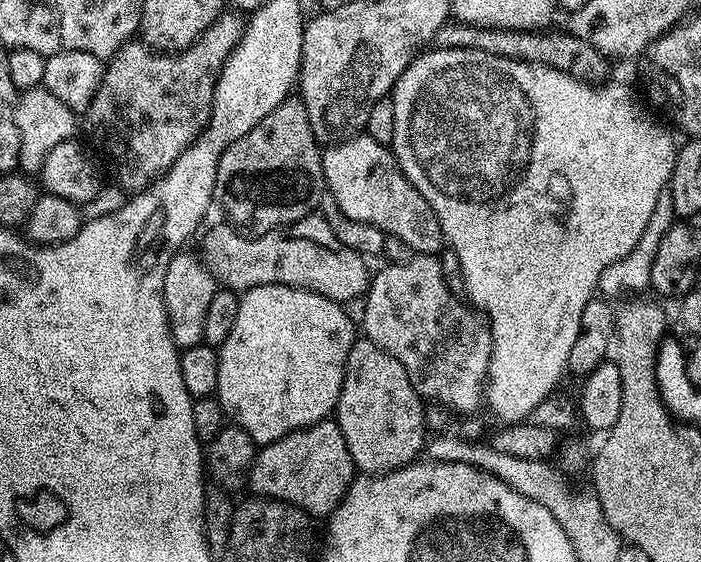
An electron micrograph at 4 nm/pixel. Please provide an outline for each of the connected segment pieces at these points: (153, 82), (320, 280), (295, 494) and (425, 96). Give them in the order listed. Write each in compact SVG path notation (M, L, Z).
M225 10L221 12L220 17L218 17L194 43L189 45L188 48L181 48L180 51L173 53L161 52L157 49L148 47L148 45L143 42L129 42L121 46L120 49L110 57L107 63L105 63L102 82L98 86L94 98L88 103L87 109L83 113L82 120L83 123L84 120L88 123L88 128L92 131L93 138L104 147L105 154L112 159L112 168L116 171L116 178L114 178L115 183L119 185L125 193L135 194L143 192L145 188L149 188L155 180L159 180L169 168L174 166L174 162L178 157L180 157L180 155L199 138L201 132L204 131L204 128L208 125L209 118L212 117L212 99L214 98L214 90L216 89L218 78L220 77L220 71L226 62L226 58L238 46L240 39L244 37L245 23L245 17L241 15L241 13L235 10Z
M323 215L303 216L292 224L284 225L283 228L276 228L273 232L262 232L256 235L245 234L233 227L231 223L223 223L214 225L205 234L202 259L208 265L212 275L225 289L241 293L254 286L285 284L291 288L305 288L307 292L316 292L320 296L337 302L356 299L359 301L367 293L370 285L369 261L365 257L359 256L354 250L350 250L350 246L343 244L334 234L332 227L324 221Z
M335 419L319 420L309 428L300 428L297 432L278 438L273 444L265 444L257 451L256 462L252 465L250 488L255 495L269 500L283 500L308 513L313 518L327 518L336 511L354 483L354 465L350 458L350 450L346 450L346 438L342 438L342 430Z
M433 47L413 59L408 69L396 79L396 86L390 93L394 102L394 142L390 145L390 151L396 157L404 177L419 190L426 202L430 202L440 229L444 231L445 241L450 248L452 244L452 252L464 271L467 299L483 313L492 329L492 361L488 367L486 408L504 426L527 421L539 404L561 387L560 379L568 372L574 338L578 338L582 309L586 302L597 295L599 276L634 250L660 196L665 195L672 183L677 141L672 141L671 134L646 109L640 108L635 94L626 85L612 83L593 86L583 80L575 80L570 74L556 68L529 64L527 60L508 60L505 56L495 56L493 52Z

